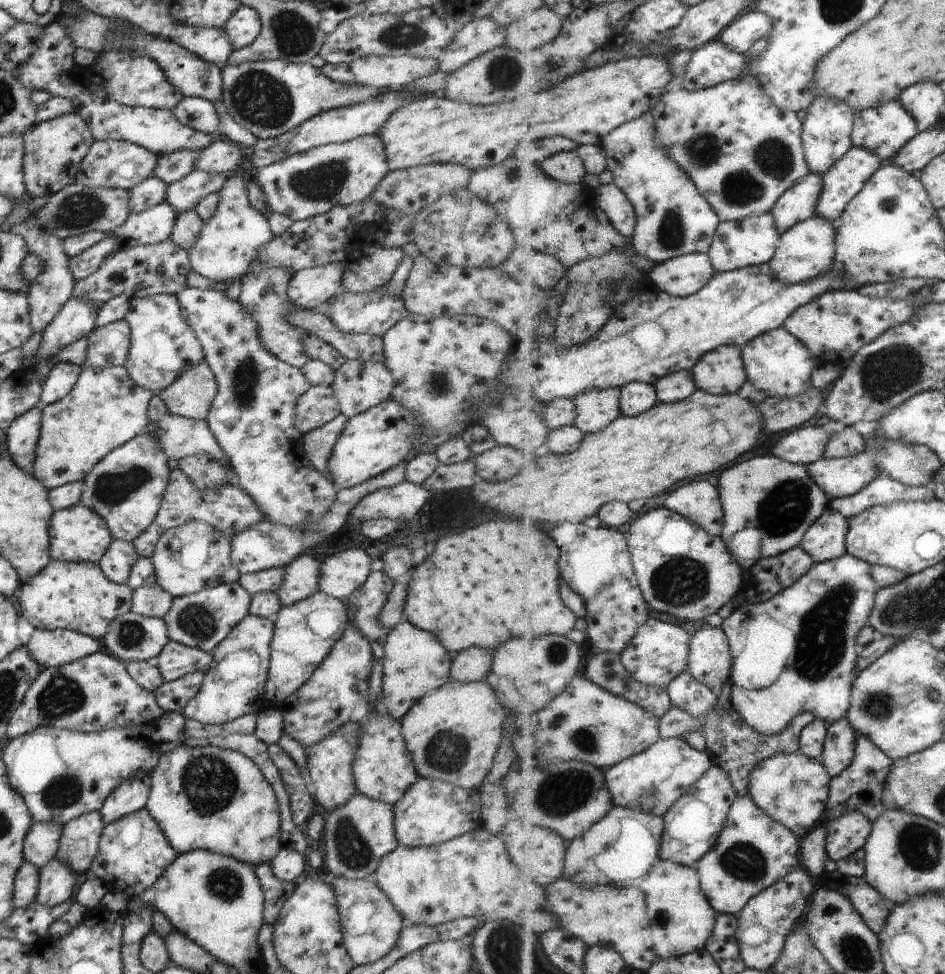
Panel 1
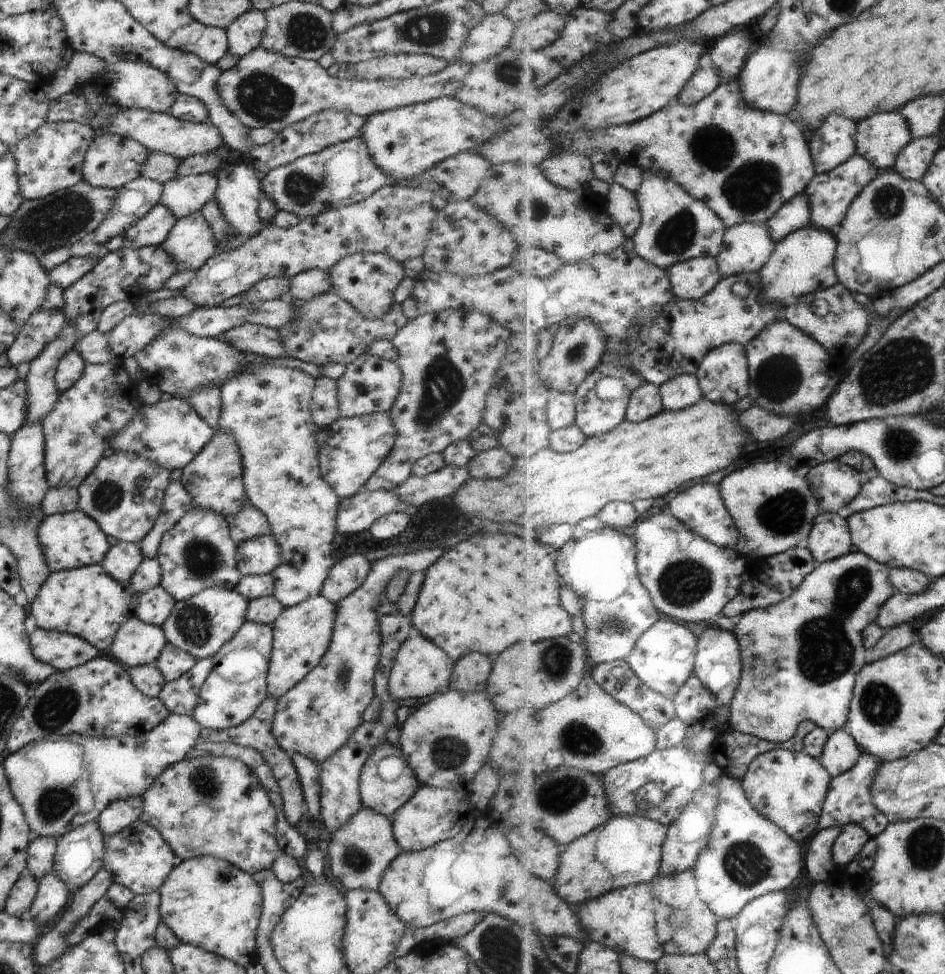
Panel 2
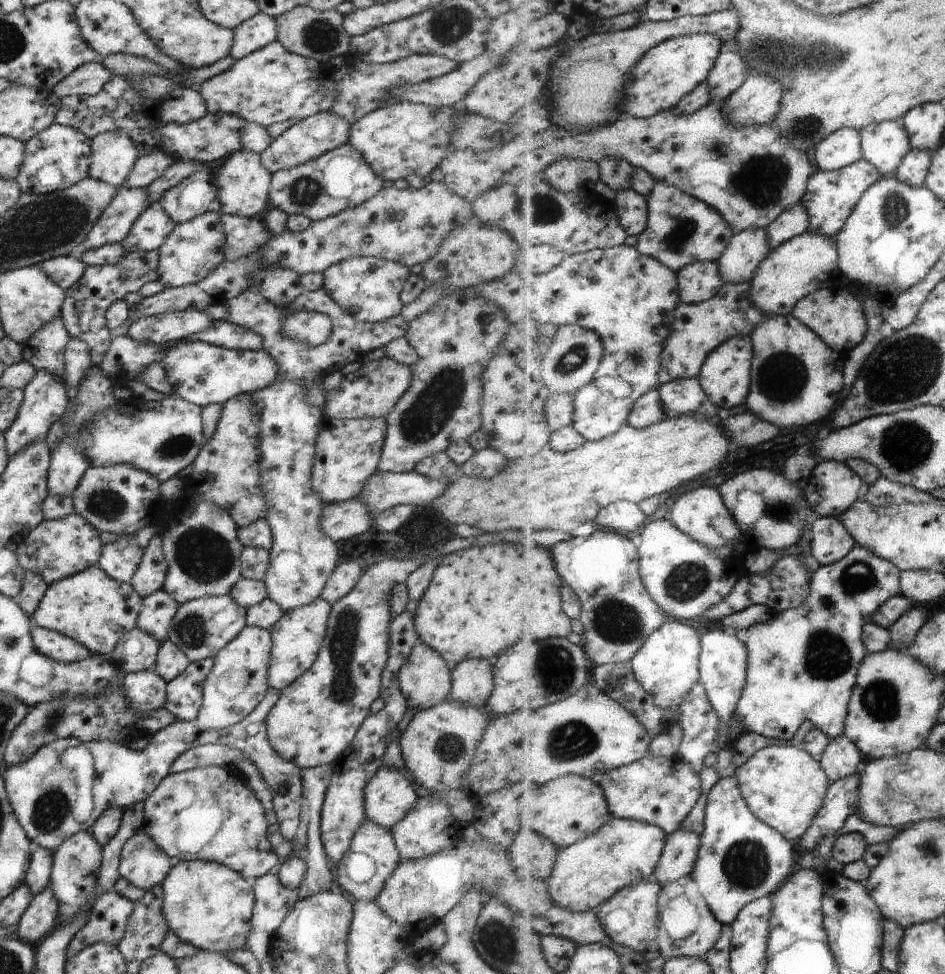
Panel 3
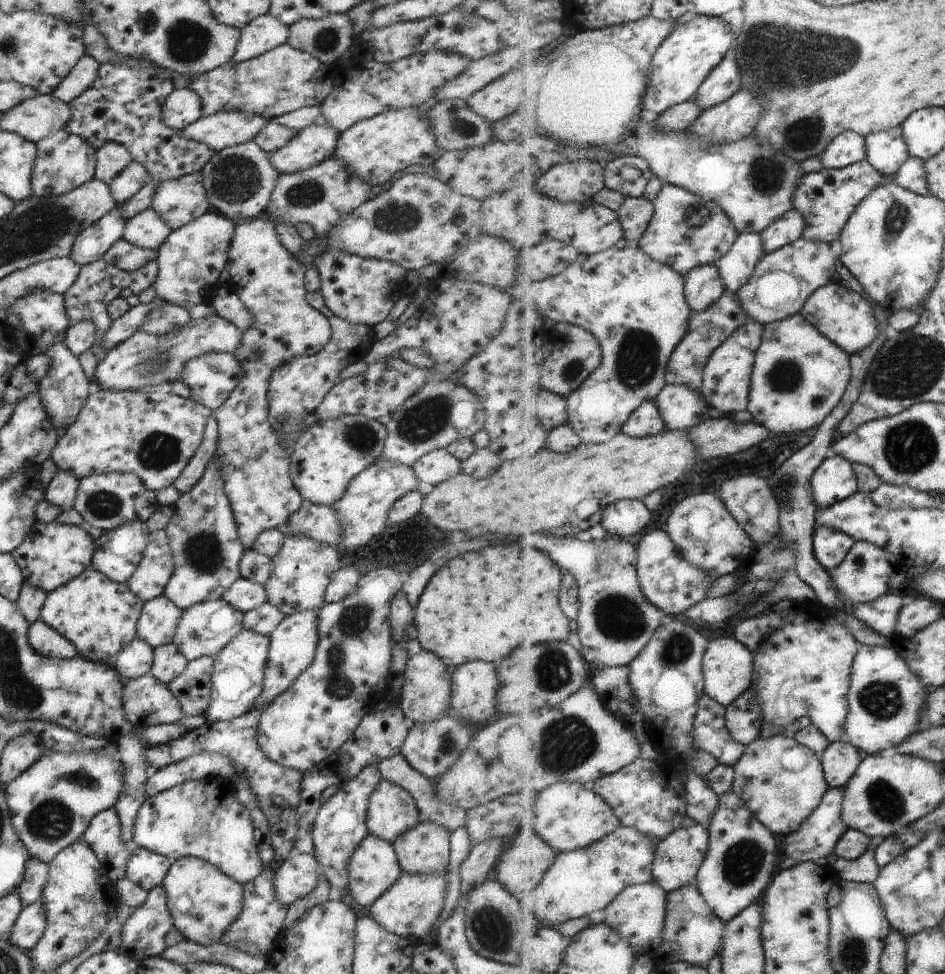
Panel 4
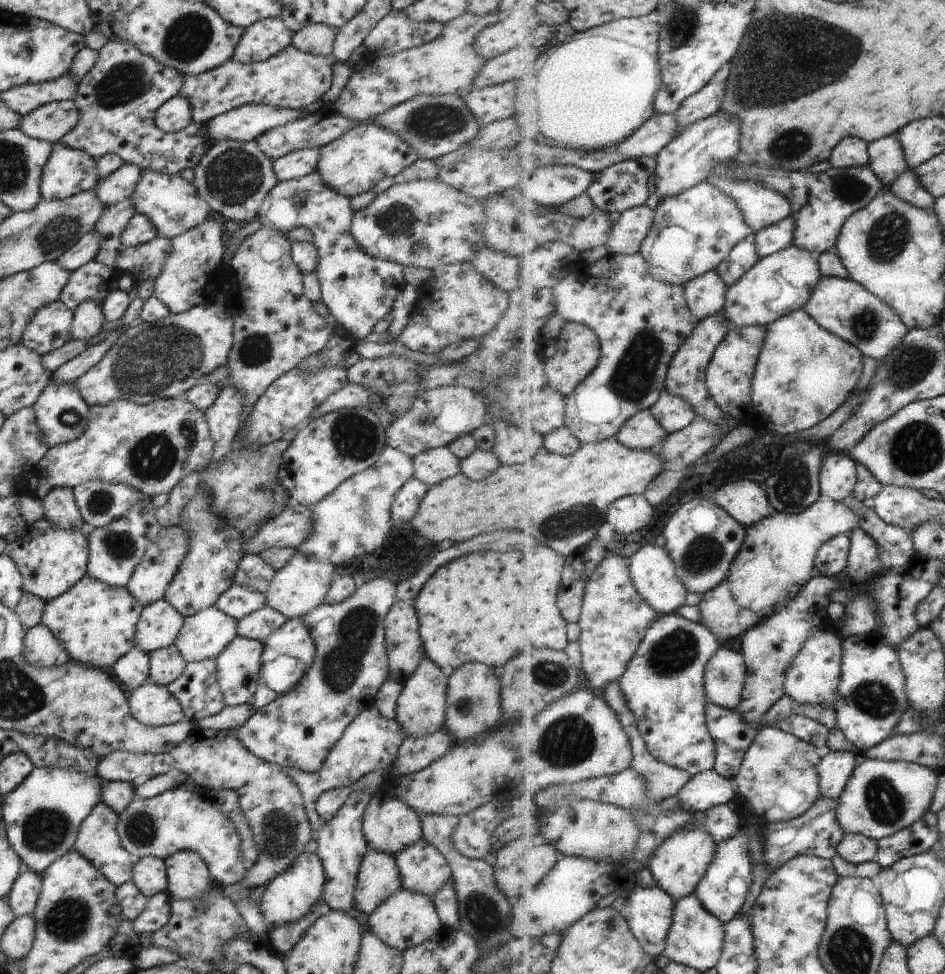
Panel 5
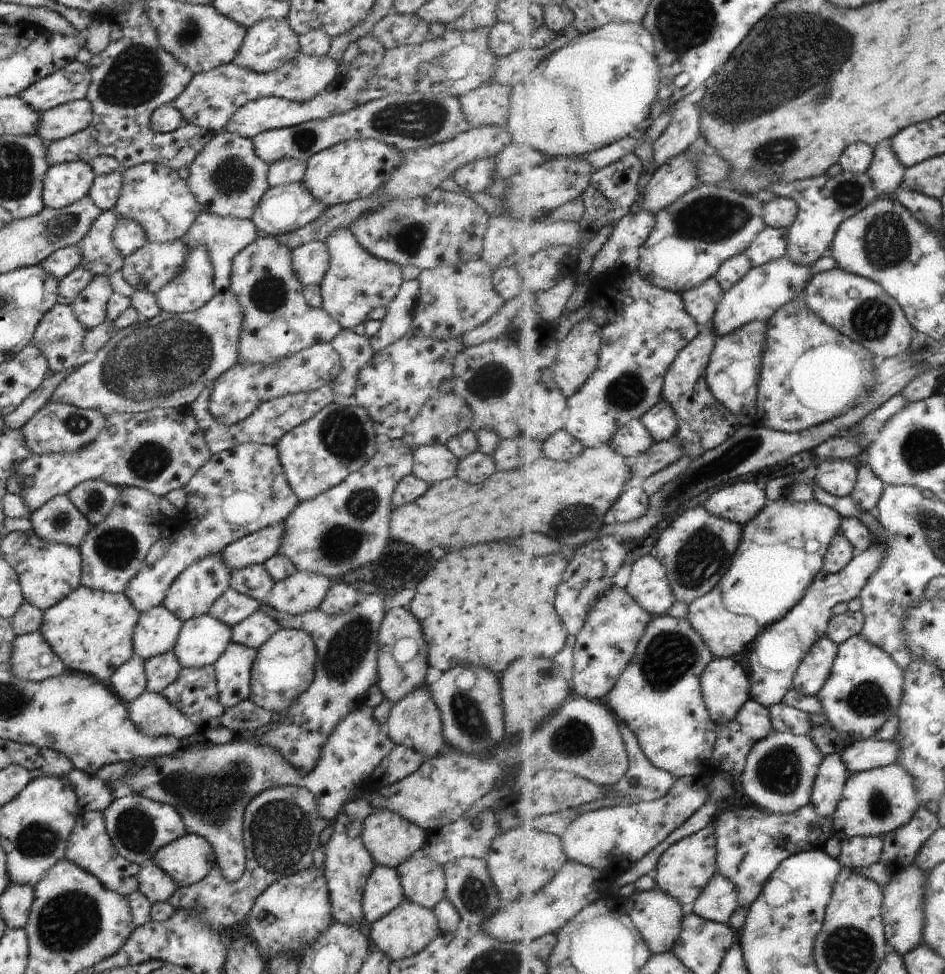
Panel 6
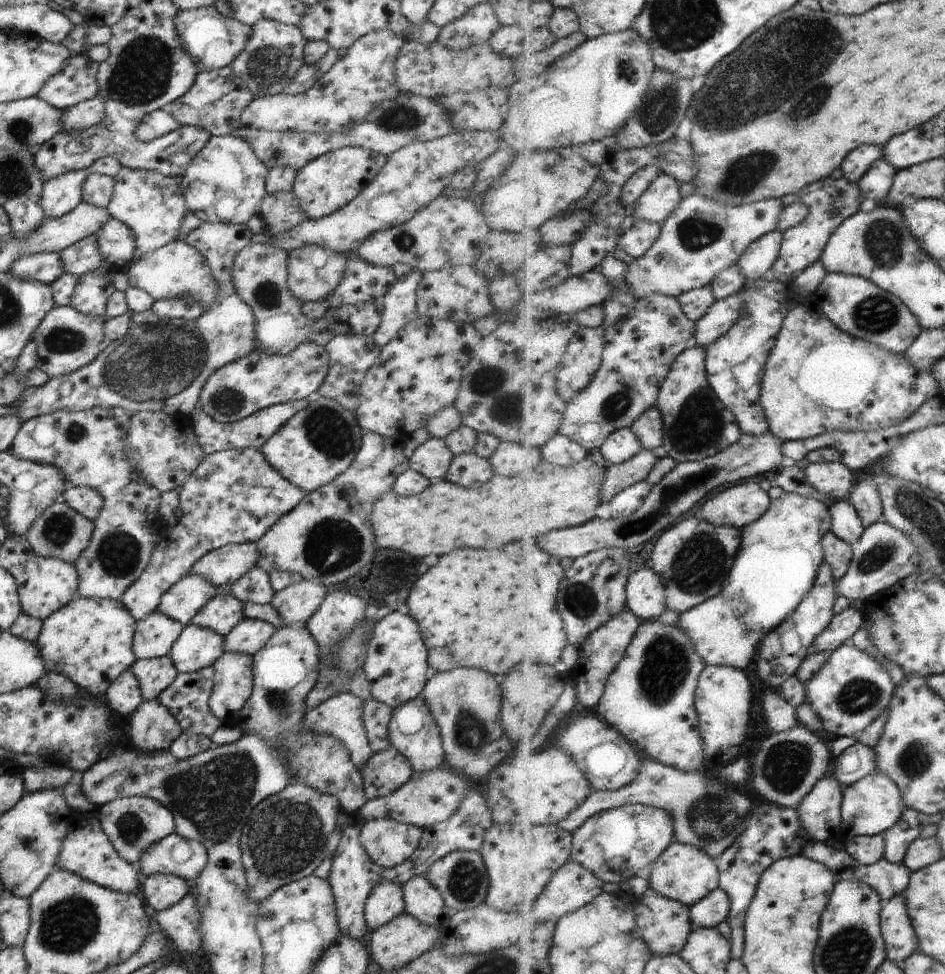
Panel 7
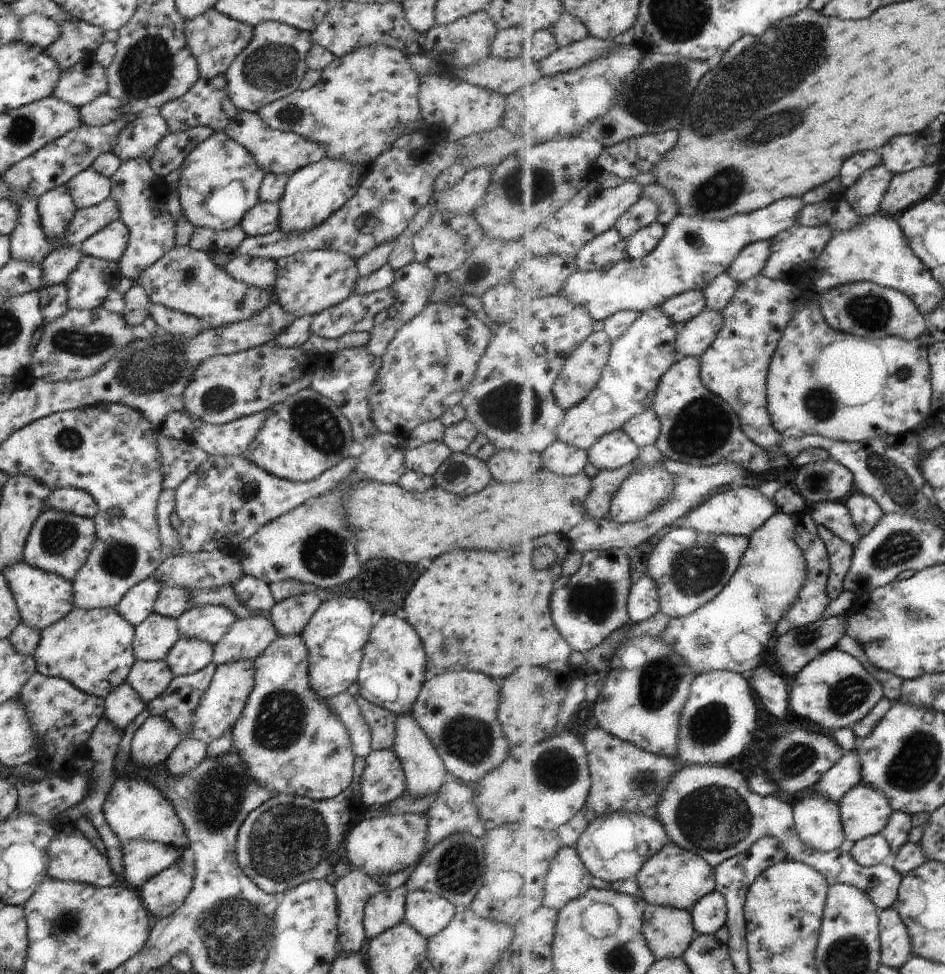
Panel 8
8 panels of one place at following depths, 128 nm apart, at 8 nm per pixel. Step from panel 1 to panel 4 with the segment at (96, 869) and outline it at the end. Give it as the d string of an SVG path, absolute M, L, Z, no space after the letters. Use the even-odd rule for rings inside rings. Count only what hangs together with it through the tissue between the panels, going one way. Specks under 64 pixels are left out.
M130 840L126 842L126 846L129 858L125 864L125 879L147 892L161 885L172 860L150 850L143 850Z

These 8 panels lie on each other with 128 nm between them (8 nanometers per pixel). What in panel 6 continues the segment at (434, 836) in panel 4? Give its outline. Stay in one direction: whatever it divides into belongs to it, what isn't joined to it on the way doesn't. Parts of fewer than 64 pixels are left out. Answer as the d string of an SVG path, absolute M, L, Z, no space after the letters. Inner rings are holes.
M415 851L403 864L396 866L403 896L409 902L433 910L437 902L445 899L443 867Z

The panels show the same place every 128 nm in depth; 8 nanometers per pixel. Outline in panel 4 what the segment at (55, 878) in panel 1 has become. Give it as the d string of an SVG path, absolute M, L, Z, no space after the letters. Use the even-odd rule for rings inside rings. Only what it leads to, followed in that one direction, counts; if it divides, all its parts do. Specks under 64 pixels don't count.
M39 902L24 906L19 911L11 930L7 934L7 940L19 948L28 952L31 950L45 928L45 914Z

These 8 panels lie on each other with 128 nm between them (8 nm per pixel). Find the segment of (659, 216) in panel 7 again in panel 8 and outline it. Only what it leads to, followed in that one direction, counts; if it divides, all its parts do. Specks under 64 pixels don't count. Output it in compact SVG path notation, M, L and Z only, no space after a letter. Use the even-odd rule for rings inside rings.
M638 200L615 224L623 240L631 238L639 230L655 223L659 218L659 204L655 200Z

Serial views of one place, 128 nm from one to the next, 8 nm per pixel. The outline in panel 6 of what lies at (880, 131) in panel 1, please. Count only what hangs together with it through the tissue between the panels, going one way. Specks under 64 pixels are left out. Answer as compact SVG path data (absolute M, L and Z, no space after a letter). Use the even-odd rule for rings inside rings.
M877 146L868 173L879 197L895 197L899 186L903 184L906 168L893 148Z

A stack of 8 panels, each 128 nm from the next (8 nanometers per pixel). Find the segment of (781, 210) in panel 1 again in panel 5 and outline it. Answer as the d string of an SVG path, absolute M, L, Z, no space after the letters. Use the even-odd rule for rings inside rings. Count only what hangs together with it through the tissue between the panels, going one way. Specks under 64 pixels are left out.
M791 215L778 225L768 226L755 233L755 246L759 256L766 257L785 250L793 245L795 240L795 218Z

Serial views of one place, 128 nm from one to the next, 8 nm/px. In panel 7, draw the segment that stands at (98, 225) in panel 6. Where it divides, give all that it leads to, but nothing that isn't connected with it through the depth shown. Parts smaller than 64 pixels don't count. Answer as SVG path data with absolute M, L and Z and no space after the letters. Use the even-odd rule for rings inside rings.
M95 235L63 248L57 252L57 256L61 260L59 264L63 268L63 274L74 277L91 272L91 270L99 268L99 264L103 264L99 250L97 250L97 244L95 244Z

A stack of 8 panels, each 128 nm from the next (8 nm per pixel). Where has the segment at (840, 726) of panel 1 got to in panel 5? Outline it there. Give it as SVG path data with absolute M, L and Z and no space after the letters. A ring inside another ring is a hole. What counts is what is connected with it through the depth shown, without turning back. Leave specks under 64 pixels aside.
M856 749L847 752L825 751L822 761L818 764L822 796L838 800L851 780L860 759Z

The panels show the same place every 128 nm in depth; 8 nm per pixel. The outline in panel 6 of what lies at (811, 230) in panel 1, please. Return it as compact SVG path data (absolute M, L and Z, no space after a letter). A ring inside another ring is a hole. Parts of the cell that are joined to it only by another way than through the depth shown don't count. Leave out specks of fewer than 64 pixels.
M787 257L768 262L765 266L754 266L742 281L724 294L724 298L719 302L712 323L715 334L717 336L731 334L755 320L768 322L782 306L802 294L811 279L811 266L799 266Z

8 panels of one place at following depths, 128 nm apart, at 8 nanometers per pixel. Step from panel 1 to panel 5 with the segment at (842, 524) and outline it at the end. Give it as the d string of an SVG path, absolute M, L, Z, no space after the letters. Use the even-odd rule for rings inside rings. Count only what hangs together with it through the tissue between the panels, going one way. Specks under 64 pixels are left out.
M843 534L832 538L815 553L816 570L827 577L840 576L849 564L850 546L849 535Z

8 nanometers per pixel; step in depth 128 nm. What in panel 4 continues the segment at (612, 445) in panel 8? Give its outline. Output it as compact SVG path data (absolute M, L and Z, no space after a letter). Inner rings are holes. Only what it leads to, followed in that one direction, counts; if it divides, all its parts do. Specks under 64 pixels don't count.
M656 401L645 402L630 416L630 420L623 426L622 432L632 437L659 436L667 430L662 411Z

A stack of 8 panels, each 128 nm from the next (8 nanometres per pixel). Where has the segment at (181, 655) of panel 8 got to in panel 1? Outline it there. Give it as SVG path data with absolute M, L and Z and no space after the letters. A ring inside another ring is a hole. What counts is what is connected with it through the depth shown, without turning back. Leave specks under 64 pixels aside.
M237 583L202 588L196 593L172 598L171 608L162 618L169 641L210 653L231 632L231 628L247 616L249 601L250 596Z

